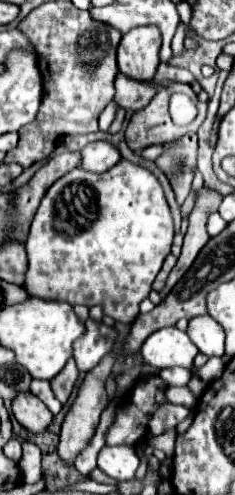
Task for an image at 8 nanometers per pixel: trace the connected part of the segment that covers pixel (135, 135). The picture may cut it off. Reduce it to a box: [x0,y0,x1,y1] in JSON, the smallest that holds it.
[126,84,206,152]

